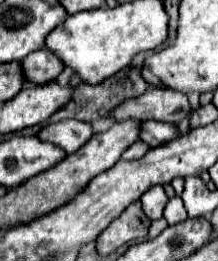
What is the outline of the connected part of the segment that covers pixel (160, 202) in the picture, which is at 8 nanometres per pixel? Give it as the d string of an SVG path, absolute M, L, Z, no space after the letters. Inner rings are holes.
M151 187L143 197L141 197L141 203L143 203L143 211L145 215L151 219L151 221L157 221L163 217L163 209L167 205L167 195L163 191L163 187ZM147 211L153 211L153 213L147 213Z

